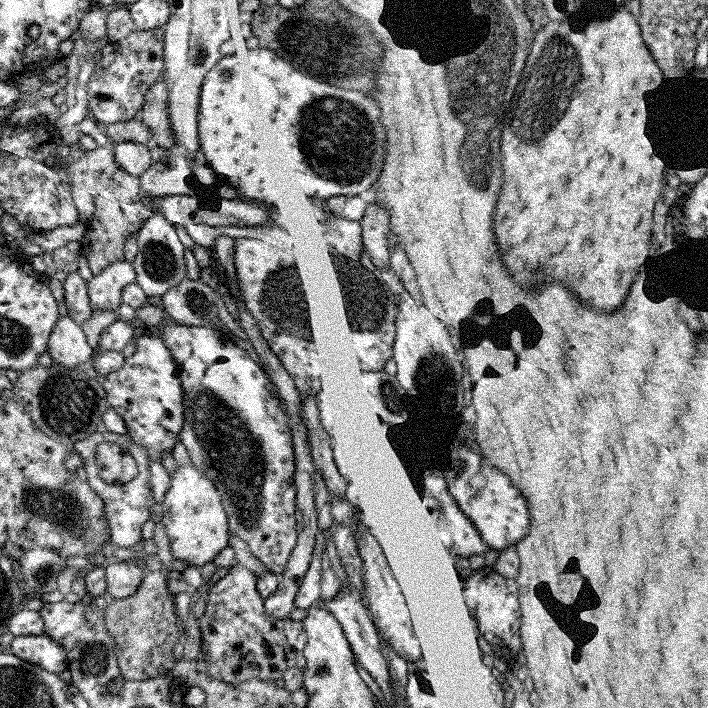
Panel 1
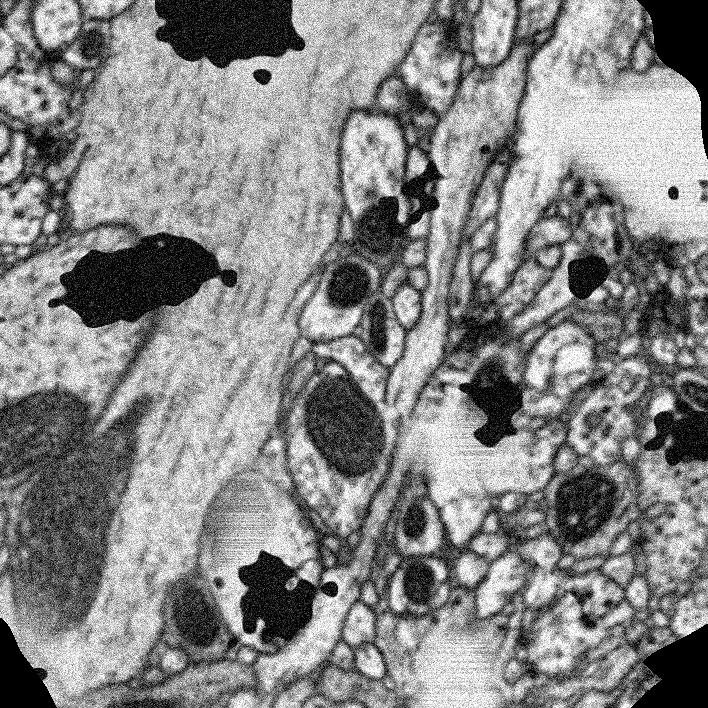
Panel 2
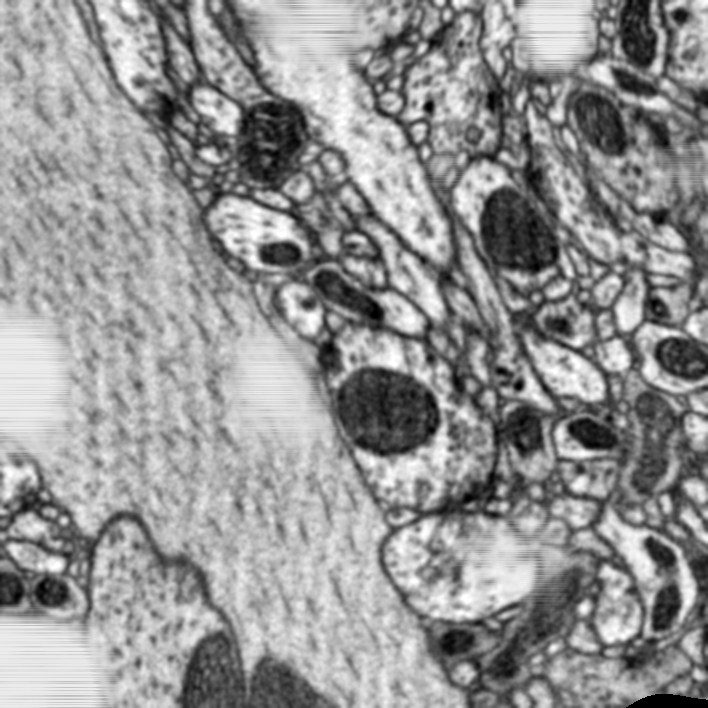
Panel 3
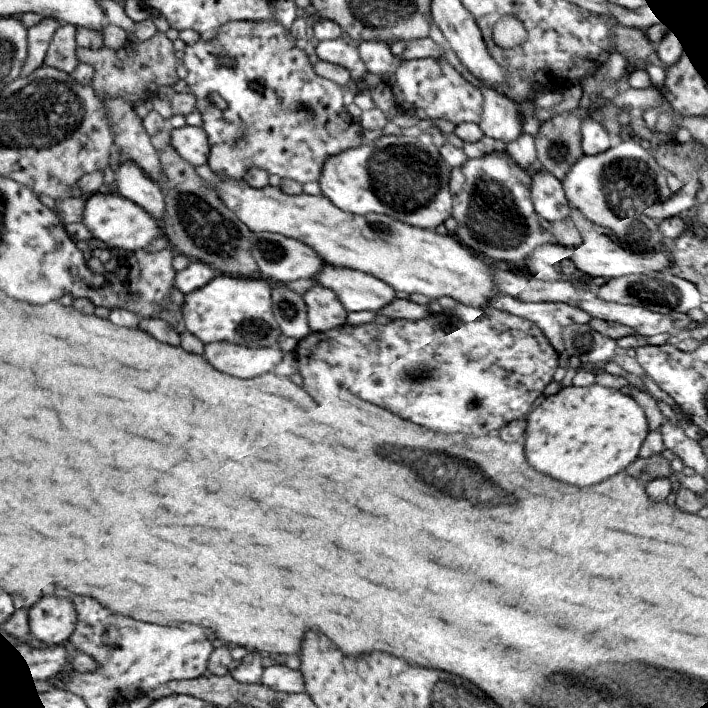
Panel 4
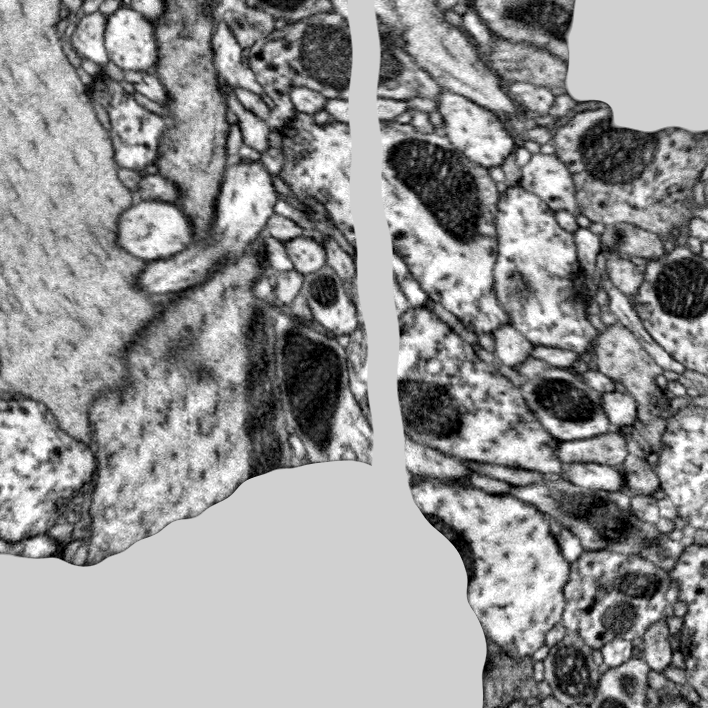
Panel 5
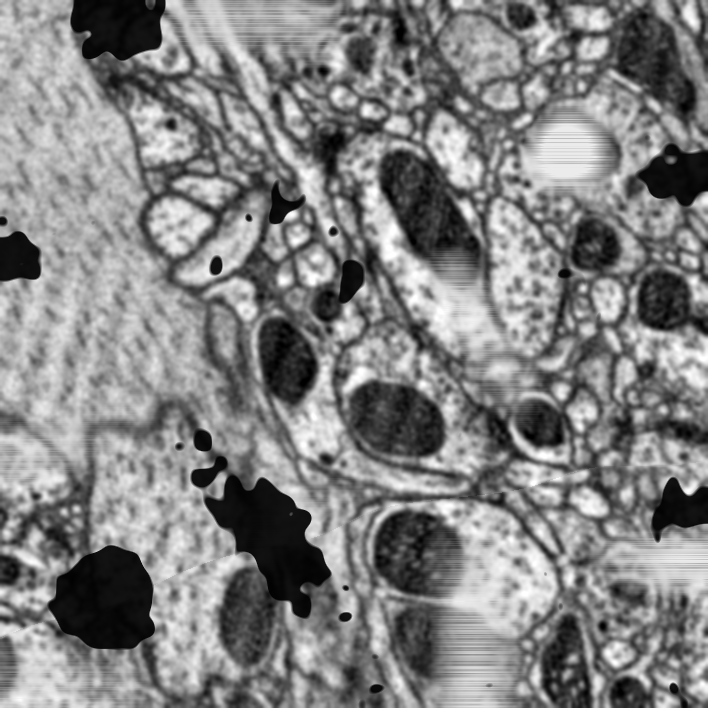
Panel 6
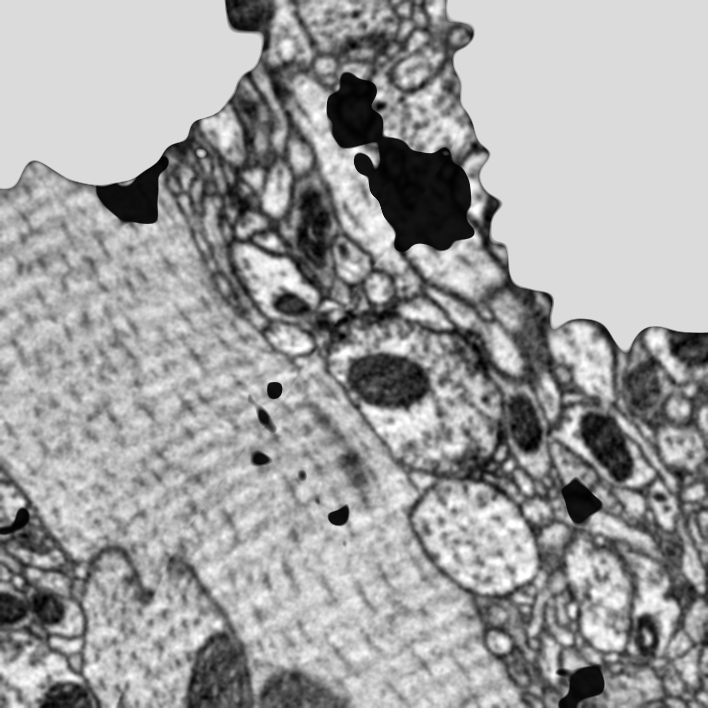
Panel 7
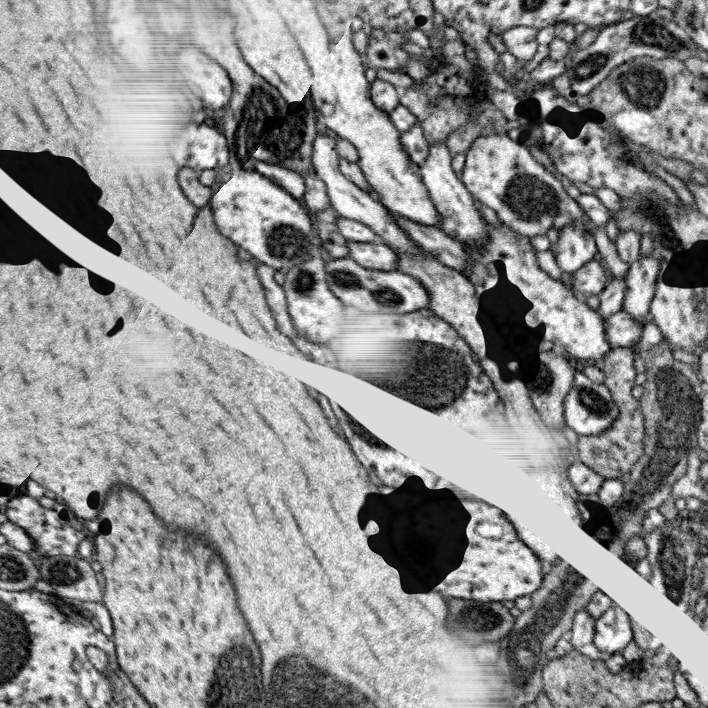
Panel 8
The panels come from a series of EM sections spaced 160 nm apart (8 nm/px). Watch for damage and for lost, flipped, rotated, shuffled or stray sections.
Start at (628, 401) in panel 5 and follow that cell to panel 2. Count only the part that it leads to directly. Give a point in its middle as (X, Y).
(507, 575)

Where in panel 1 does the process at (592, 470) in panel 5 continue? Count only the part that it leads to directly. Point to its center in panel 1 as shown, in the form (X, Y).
(136, 158)

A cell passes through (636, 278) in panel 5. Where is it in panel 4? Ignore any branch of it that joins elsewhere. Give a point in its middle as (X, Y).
(626, 190)

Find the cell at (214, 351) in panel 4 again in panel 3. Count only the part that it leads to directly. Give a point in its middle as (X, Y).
(299, 304)

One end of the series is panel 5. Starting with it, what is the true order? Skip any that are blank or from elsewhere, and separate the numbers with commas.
5, 6, 1, 2, 8, 3, 7, 4

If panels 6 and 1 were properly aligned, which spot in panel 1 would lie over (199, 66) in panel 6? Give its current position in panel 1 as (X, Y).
(405, 686)

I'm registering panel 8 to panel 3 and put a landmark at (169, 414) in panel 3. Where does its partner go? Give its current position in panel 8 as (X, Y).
(163, 408)

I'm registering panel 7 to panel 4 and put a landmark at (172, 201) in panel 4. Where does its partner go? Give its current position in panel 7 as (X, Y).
(296, 162)

